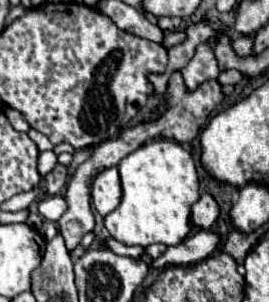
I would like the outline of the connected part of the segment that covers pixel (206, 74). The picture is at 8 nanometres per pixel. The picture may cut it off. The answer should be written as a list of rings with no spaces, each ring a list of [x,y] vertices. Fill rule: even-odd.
[[[213,41],[197,47],[195,57],[187,63],[187,67],[181,69],[181,75],[183,75],[189,91],[197,89],[207,79],[217,79],[219,77],[217,61],[215,61],[215,55],[213,55]]]

